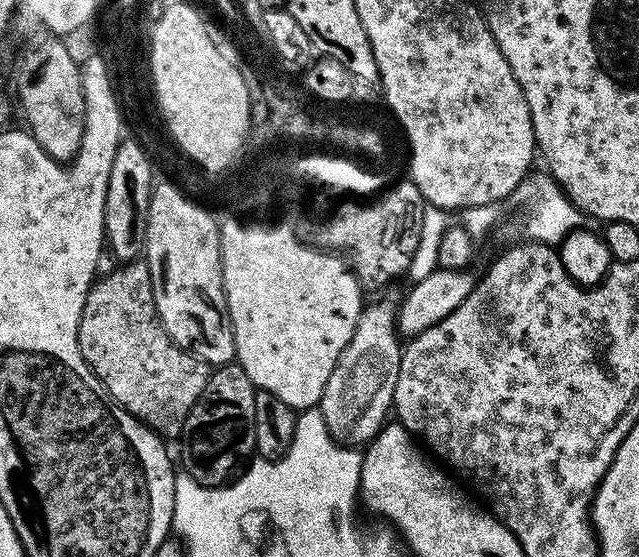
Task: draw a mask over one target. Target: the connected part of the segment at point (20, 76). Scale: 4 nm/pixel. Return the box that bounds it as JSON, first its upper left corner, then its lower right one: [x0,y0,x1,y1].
[16,34,86,162]

